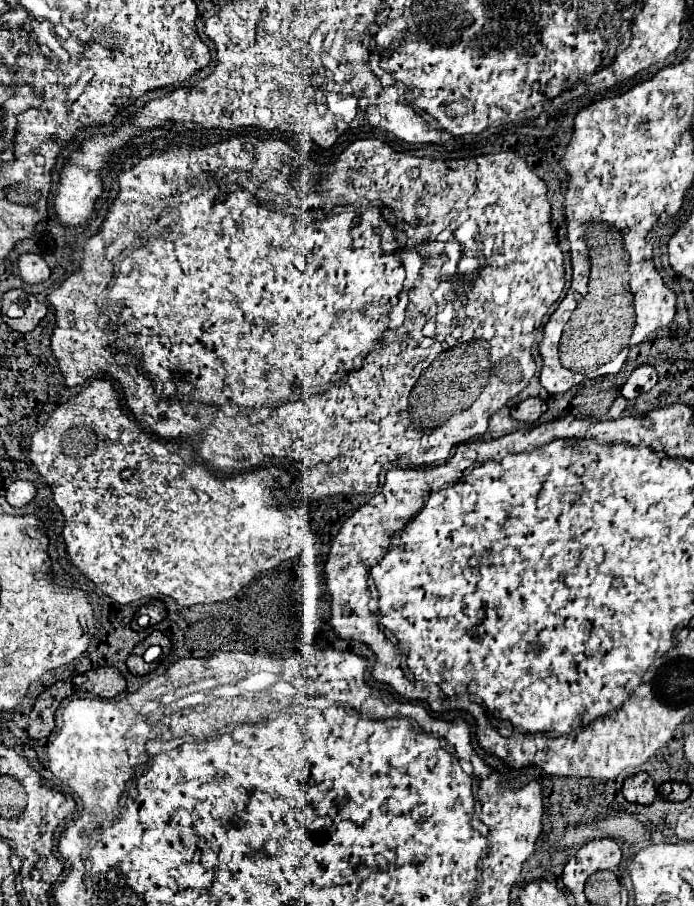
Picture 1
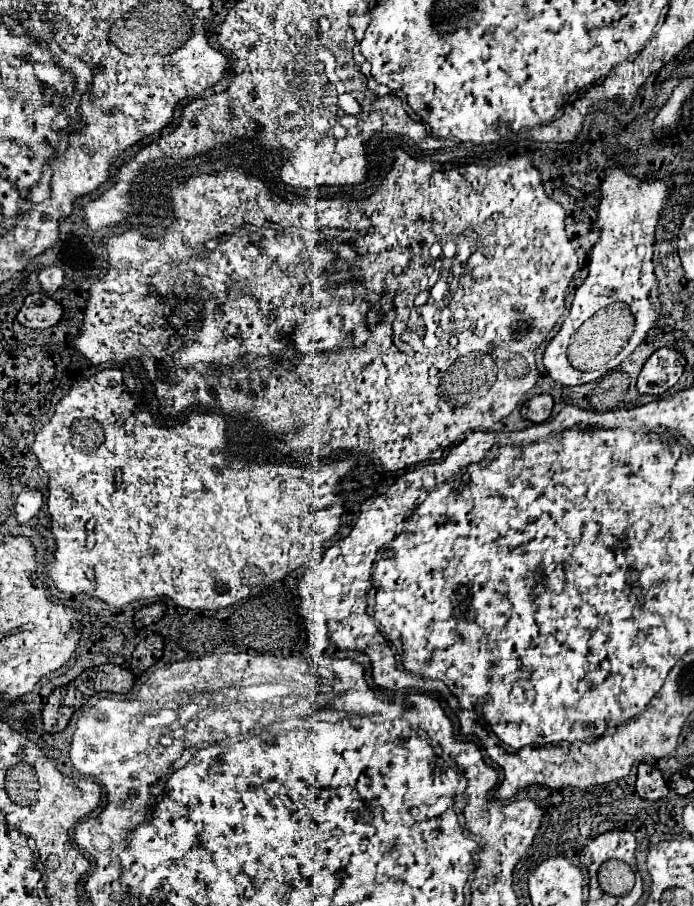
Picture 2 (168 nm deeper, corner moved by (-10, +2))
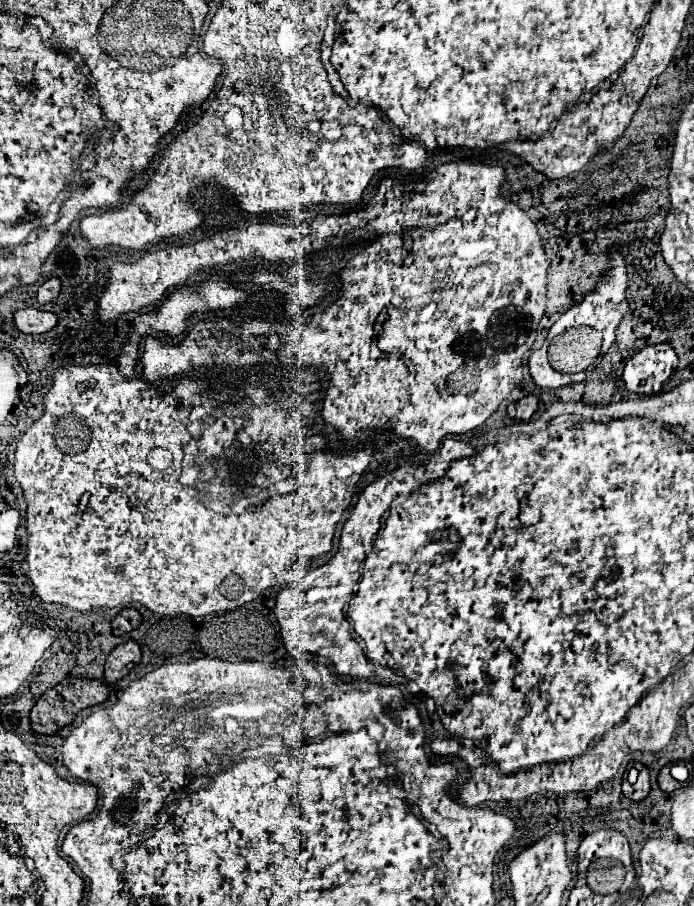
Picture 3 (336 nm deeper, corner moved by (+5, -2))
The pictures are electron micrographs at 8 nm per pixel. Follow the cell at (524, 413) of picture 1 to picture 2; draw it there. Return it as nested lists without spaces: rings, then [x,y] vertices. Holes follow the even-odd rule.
[[[537,395],[523,403],[521,415],[533,423],[543,423],[553,409],[553,397],[551,395]]]

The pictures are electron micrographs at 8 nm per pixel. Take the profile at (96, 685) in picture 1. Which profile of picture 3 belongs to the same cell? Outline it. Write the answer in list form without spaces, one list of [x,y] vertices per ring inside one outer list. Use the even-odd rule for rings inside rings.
[[[66,679],[64,683],[52,687],[50,691],[46,691],[38,701],[36,705],[32,707],[32,713],[30,713],[30,725],[36,733],[42,733],[42,735],[54,735],[56,731],[60,731],[62,727],[70,725],[74,721],[74,717],[86,709],[86,707],[92,707],[92,705],[98,705],[102,701],[108,699],[108,687],[96,679]]]

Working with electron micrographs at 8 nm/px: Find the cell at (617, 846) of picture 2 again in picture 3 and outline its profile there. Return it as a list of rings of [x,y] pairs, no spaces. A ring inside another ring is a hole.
[[[602,829],[592,835],[588,835],[578,849],[578,875],[586,875],[588,865],[598,859],[598,857],[612,857],[620,859],[626,869],[631,882],[634,879],[634,867],[632,867],[632,855],[630,855],[630,845],[628,839],[616,831],[616,829]]]

